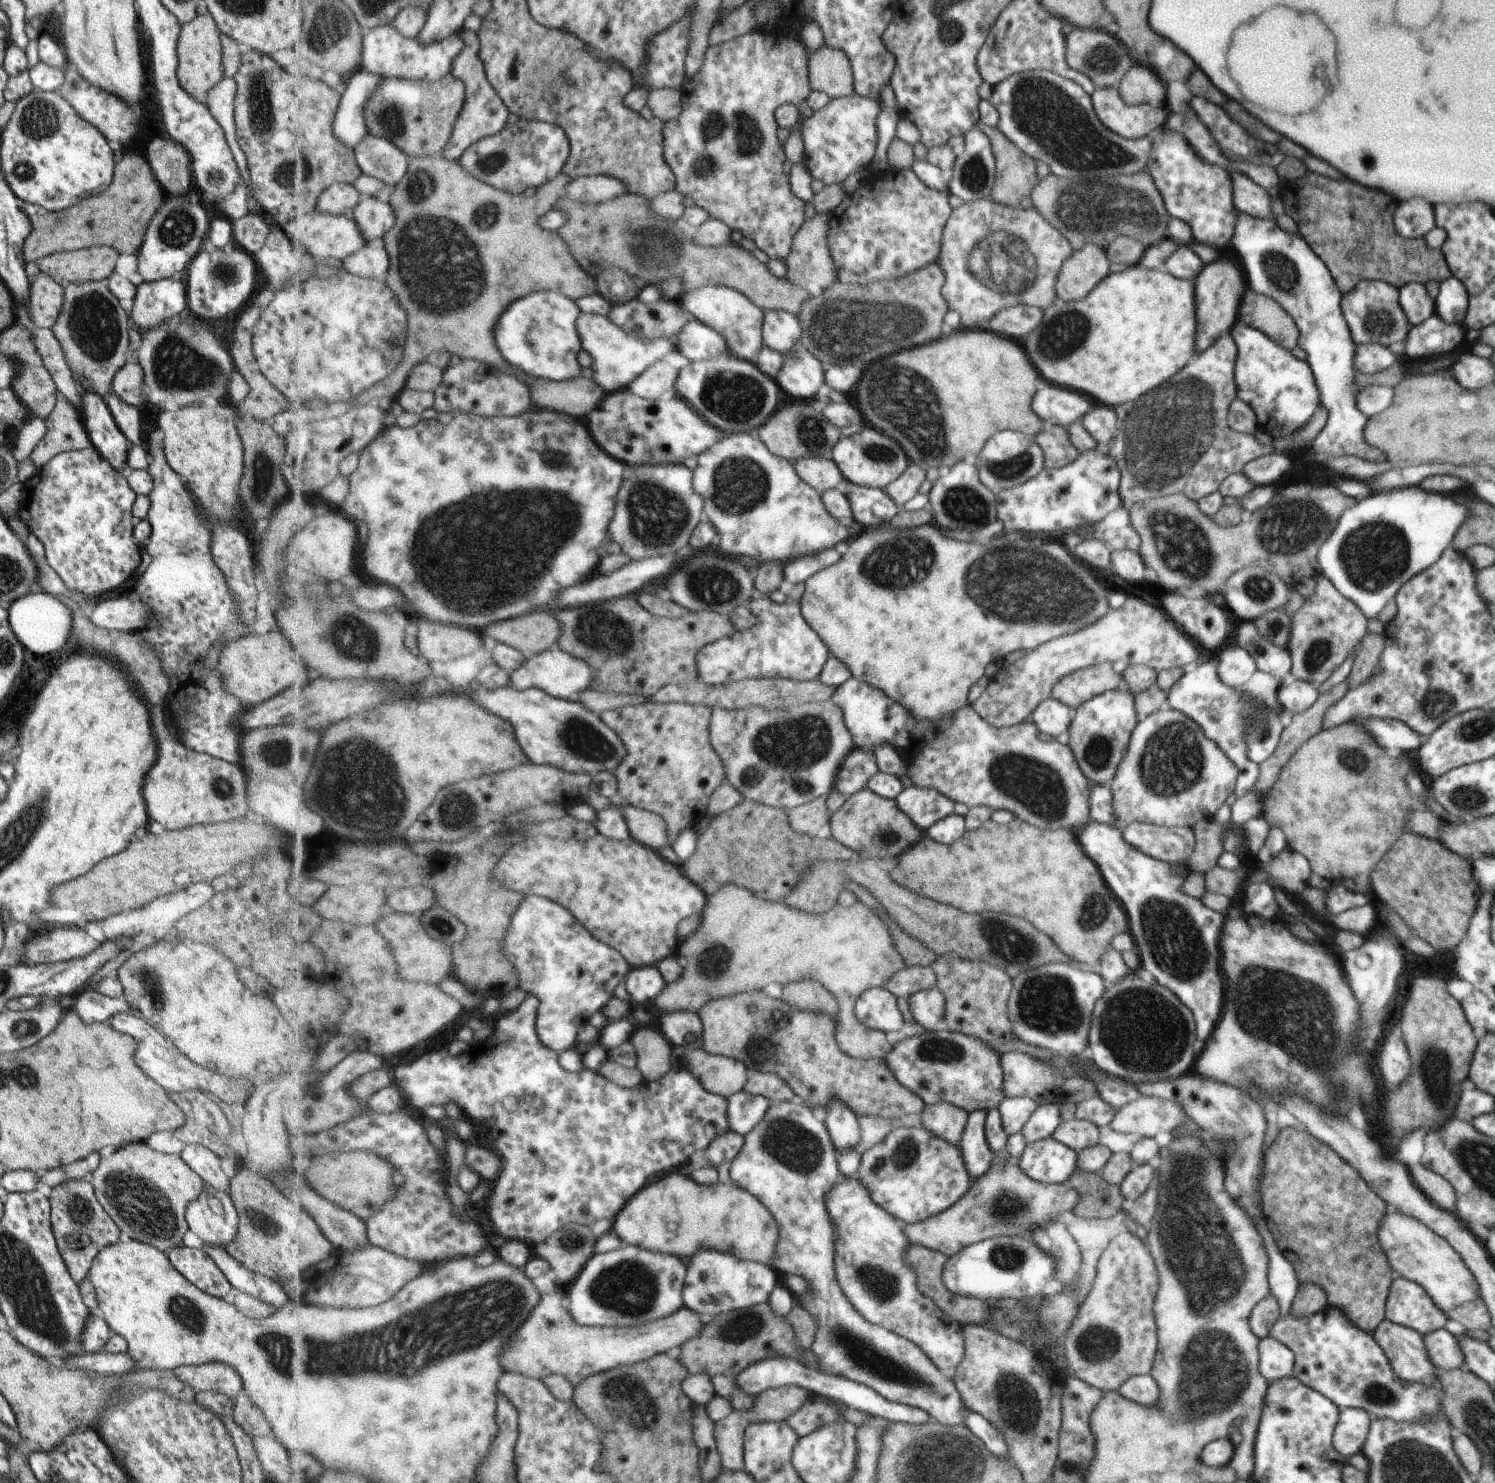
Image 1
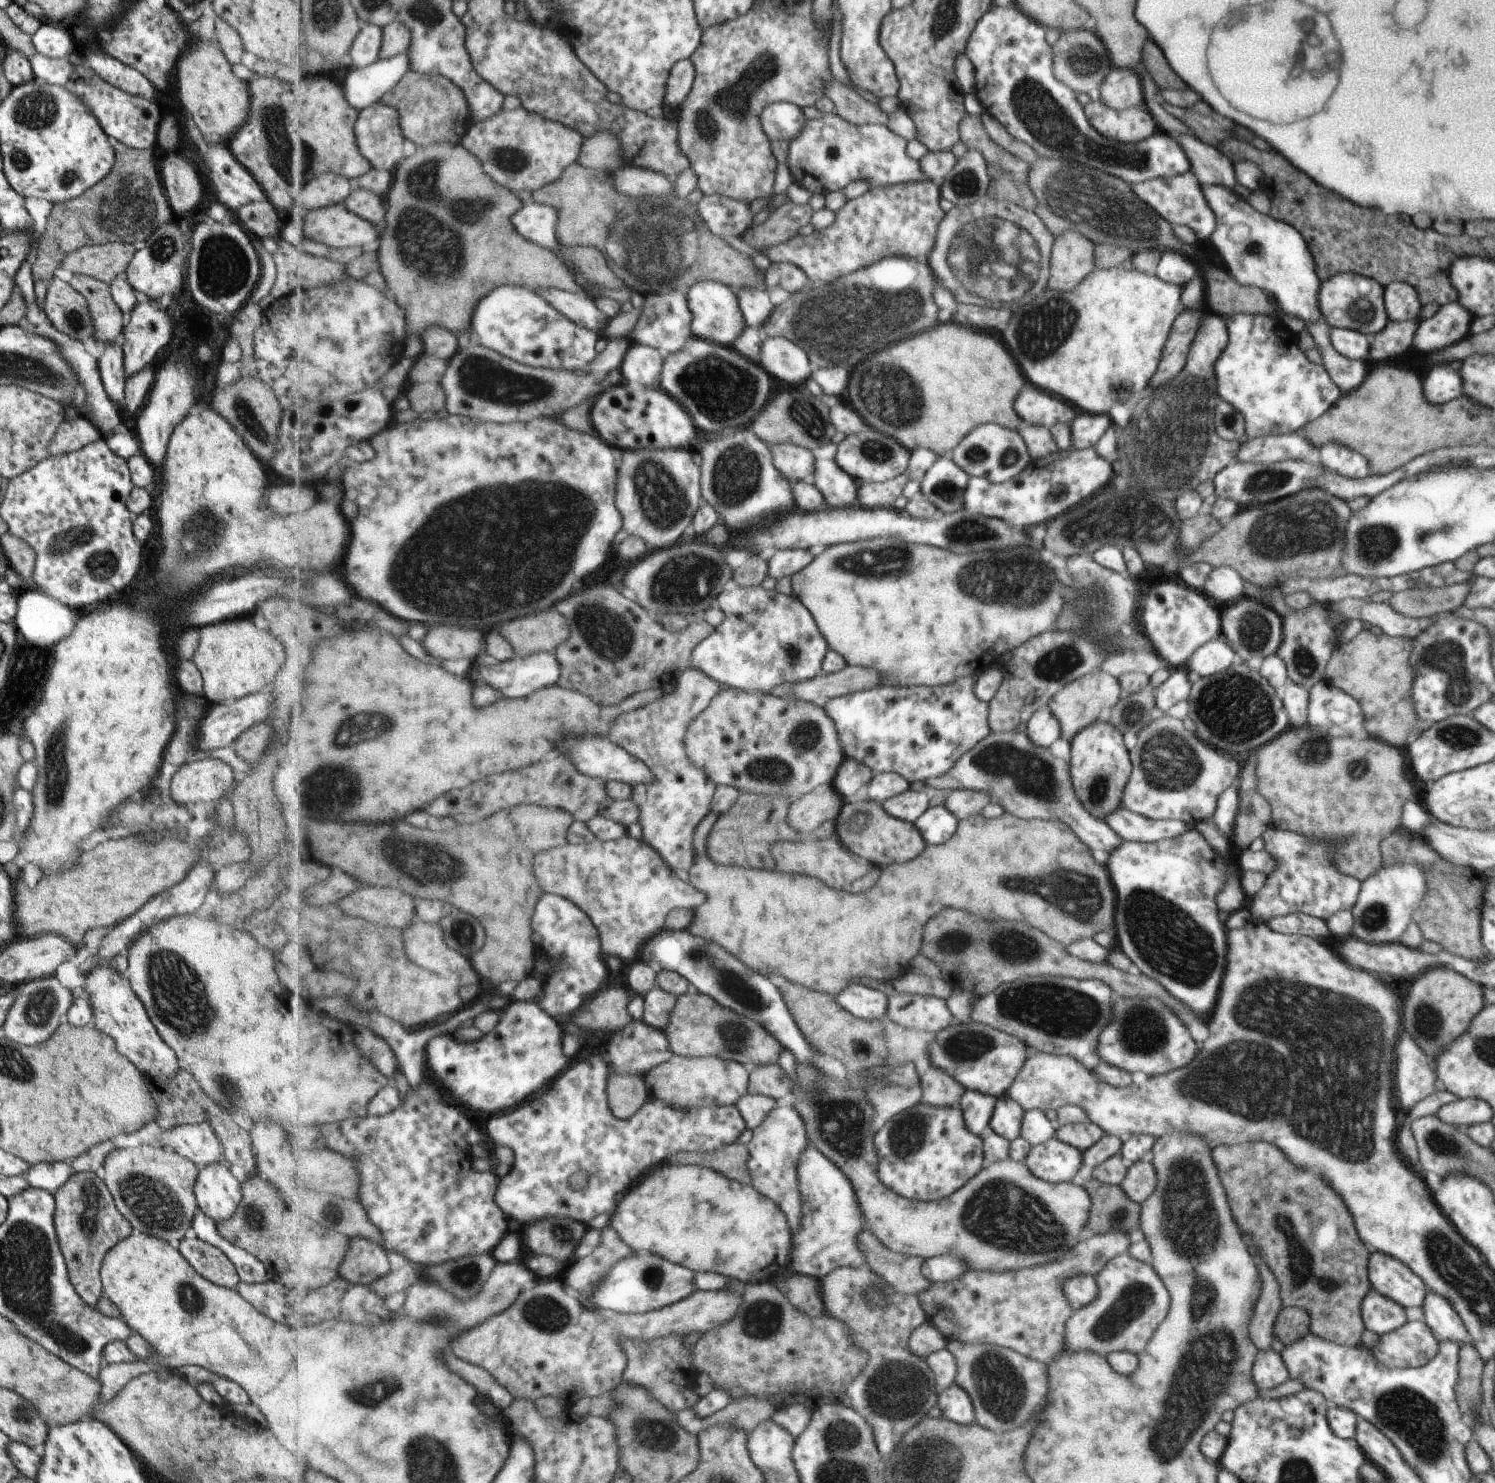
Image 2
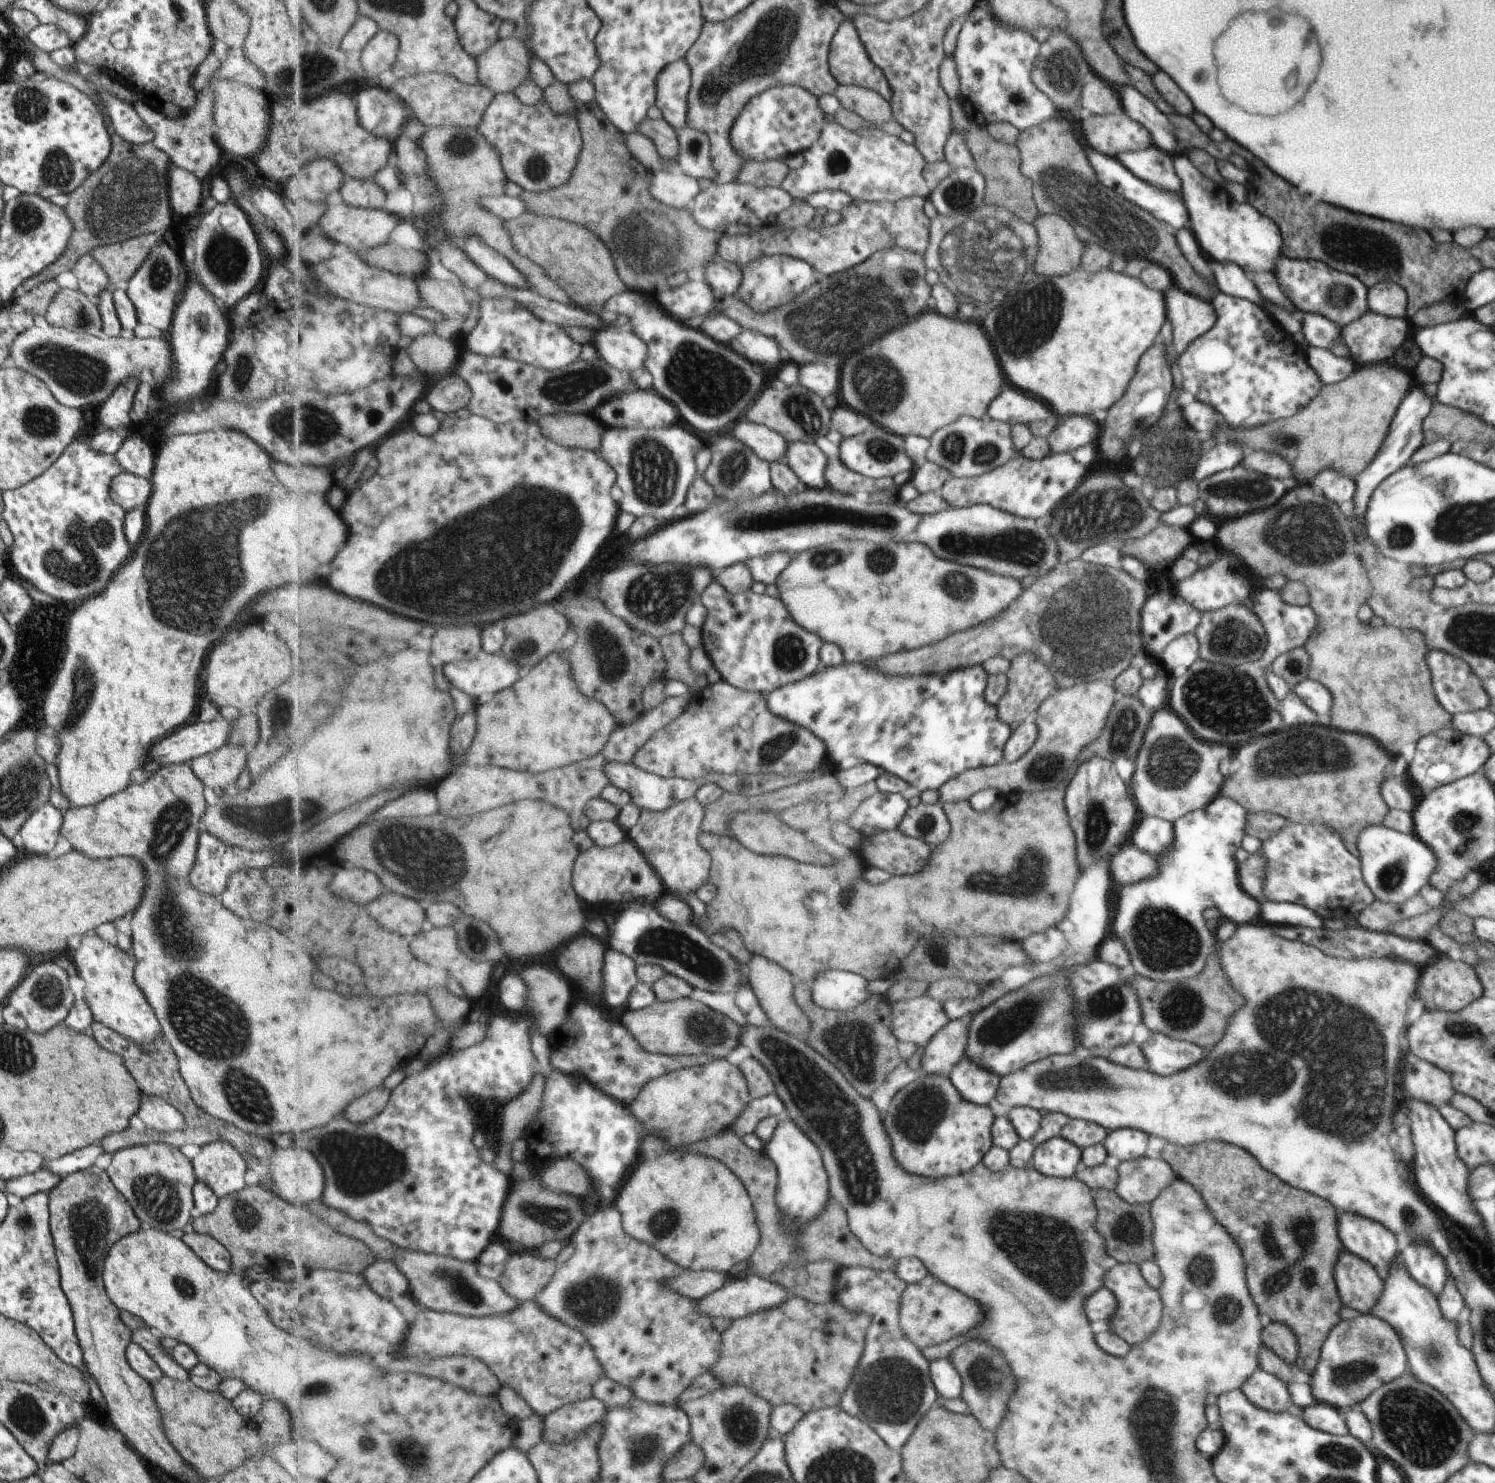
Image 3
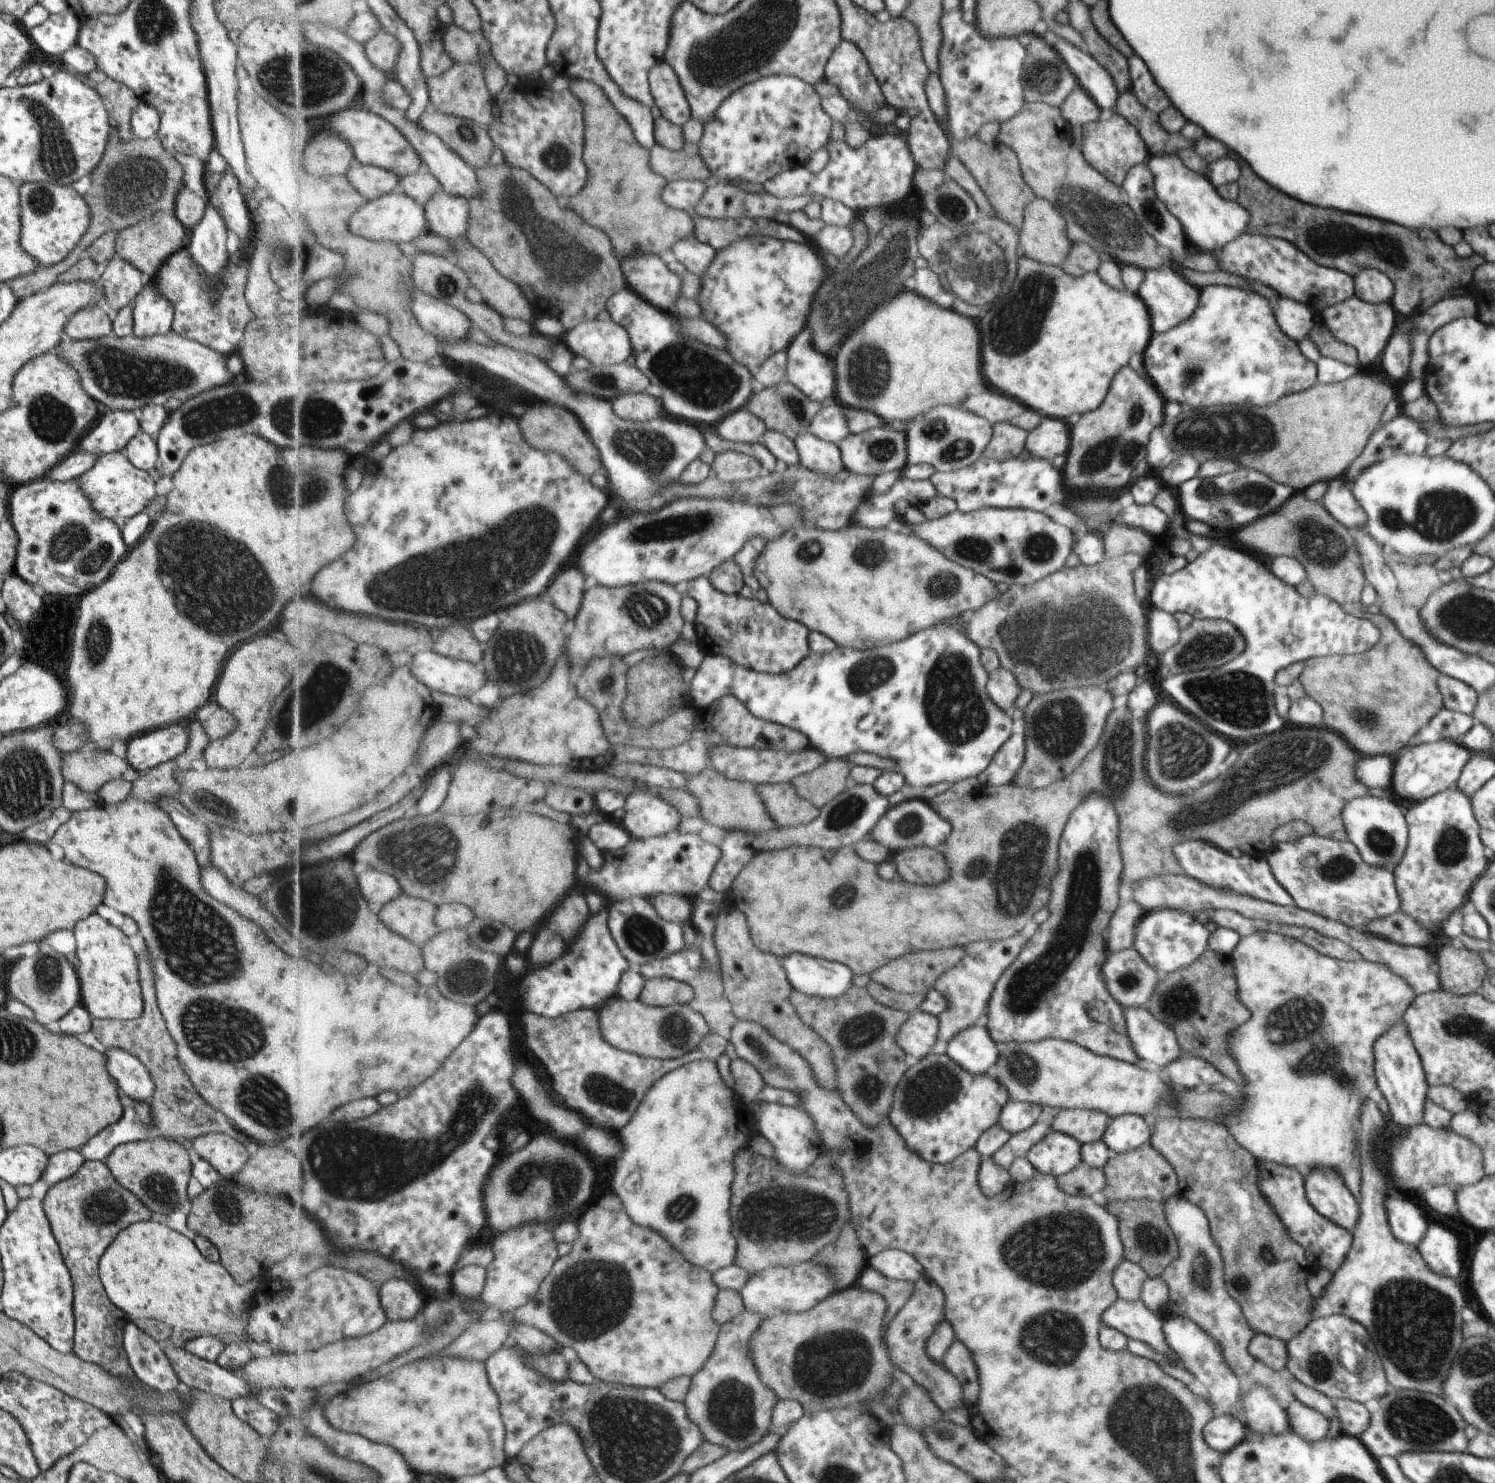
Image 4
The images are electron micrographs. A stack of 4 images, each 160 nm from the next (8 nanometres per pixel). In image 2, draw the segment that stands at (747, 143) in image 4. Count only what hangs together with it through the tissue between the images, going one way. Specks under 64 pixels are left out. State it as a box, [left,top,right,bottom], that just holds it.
[761,101,805,142]

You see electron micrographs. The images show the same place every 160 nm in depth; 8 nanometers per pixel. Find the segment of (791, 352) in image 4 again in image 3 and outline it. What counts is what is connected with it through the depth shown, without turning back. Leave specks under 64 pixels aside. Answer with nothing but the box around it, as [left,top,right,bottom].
[801,363,841,398]

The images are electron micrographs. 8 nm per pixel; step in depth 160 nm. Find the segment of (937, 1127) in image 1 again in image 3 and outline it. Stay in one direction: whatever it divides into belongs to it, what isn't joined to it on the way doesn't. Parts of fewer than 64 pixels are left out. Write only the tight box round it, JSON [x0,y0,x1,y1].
[924,1015,971,1075]

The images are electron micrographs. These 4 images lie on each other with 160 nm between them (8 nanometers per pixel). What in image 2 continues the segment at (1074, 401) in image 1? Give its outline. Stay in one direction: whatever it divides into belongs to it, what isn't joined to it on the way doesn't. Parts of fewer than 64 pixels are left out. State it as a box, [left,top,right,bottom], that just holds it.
[1013,384,1077,428]

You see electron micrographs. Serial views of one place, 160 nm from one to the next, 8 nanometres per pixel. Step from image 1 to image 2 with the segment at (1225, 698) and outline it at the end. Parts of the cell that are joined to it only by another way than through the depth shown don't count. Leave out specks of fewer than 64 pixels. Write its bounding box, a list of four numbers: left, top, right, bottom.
[1152,667,1192,715]

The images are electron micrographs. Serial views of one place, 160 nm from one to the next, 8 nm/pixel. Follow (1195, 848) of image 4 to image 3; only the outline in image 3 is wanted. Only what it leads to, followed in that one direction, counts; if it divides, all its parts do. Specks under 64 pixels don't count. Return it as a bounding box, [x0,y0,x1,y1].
[1130,815,1323,929]

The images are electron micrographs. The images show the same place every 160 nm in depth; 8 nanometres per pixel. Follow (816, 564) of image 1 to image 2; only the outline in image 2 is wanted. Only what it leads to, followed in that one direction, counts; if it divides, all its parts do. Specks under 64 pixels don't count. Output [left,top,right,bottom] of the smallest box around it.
[767,548,813,580]

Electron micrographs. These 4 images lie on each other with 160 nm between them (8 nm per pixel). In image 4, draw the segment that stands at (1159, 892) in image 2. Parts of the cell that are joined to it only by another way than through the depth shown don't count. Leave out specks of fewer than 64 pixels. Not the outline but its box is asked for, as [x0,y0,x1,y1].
[1132,910,1209,975]

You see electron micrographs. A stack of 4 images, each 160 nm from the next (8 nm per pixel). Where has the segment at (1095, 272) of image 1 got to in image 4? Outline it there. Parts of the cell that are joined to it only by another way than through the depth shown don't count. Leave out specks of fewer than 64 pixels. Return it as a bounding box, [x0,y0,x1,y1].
[1017,197,1073,267]

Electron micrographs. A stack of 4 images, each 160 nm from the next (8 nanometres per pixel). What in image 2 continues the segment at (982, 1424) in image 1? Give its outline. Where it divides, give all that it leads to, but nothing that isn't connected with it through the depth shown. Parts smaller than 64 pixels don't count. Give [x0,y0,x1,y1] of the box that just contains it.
[938,1383,975,1424]

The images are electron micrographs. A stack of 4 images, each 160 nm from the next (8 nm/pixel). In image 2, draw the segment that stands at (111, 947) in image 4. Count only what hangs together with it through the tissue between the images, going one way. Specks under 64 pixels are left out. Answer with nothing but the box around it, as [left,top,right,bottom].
[85,966,177,1078]

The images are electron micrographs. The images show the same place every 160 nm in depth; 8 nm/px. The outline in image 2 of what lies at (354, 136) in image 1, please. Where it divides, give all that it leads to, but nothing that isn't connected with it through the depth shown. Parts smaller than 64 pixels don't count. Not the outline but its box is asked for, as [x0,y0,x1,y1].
[344,50,411,112]

